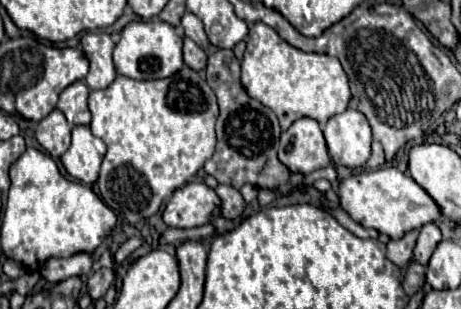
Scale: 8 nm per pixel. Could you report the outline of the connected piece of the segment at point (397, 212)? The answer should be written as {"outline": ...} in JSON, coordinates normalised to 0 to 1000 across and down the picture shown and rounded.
{"outline":[[[826,540],[813,553],[770,560],[735,592],[731,631],[740,676],[753,683],[766,715],[796,741],[818,741],[822,754],[835,754],[848,773],[870,773],[883,748],[957,702],[948,657],[939,657],[926,618],[857,540]]]}

